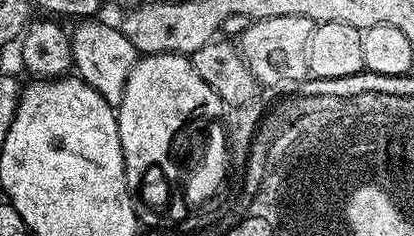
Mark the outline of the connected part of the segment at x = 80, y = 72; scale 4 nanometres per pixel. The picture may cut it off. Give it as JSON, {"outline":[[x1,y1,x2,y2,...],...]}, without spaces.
{"outline":[[81,20,71,30,69,43,73,53,73,70,76,77,95,88,103,100,111,107,118,107,123,100,123,90,127,88,127,78,131,76,131,70,135,68,138,60,138,52,135,44,116,25,109,22,97,22,101,20]]}

